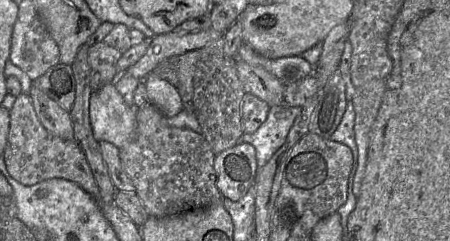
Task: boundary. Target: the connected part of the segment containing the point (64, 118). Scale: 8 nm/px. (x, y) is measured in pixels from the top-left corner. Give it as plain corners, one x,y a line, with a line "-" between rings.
32,83
30,98
41,124
53,135
75,140
70,112

